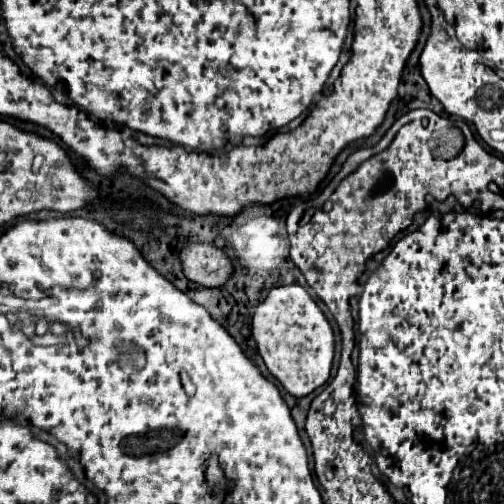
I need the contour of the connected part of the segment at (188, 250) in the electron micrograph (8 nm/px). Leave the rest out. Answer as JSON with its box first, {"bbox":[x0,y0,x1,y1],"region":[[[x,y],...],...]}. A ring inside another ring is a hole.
{"bbox":[182,244,232,286],"region":[[[188,244],[182,252],[184,274],[202,286],[222,286],[232,274],[228,256],[210,244]]]}

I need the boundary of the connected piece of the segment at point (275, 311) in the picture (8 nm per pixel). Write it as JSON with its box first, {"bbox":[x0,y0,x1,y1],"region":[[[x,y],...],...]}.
{"bbox":[252,284,334,398],"region":[[[296,284],[274,288],[262,306],[256,308],[252,336],[266,368],[292,396],[302,398],[330,378],[334,334],[326,316],[304,288]]]}

